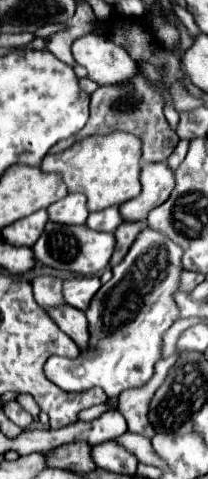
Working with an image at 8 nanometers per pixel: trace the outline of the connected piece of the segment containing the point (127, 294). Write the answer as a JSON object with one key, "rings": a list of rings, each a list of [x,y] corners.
{"rings":[[[144,228],[140,238],[130,246],[130,252],[124,256],[120,264],[112,268],[112,280],[108,280],[92,298],[86,318],[90,330],[88,348],[80,352],[78,358],[70,360],[66,356],[50,356],[44,364],[46,376],[67,392],[84,392],[91,388],[102,388],[110,398],[120,396],[128,388],[144,386],[152,374],[156,362],[162,358],[162,342],[164,334],[178,320],[178,306],[174,306],[174,290],[178,290],[178,272],[182,272],[182,250],[174,246],[174,242],[166,242],[166,238],[154,234],[154,230]]]}

